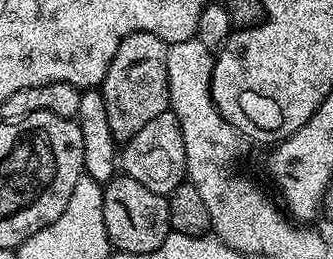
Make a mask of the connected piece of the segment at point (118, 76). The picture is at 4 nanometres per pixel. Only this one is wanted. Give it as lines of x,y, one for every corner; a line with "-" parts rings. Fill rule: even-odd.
131,32
131,36
119,44
119,52
115,52
107,76
99,87
103,104
107,104
107,124
111,124
111,132
118,143
128,142
143,124
169,109
168,51
167,43
151,32

